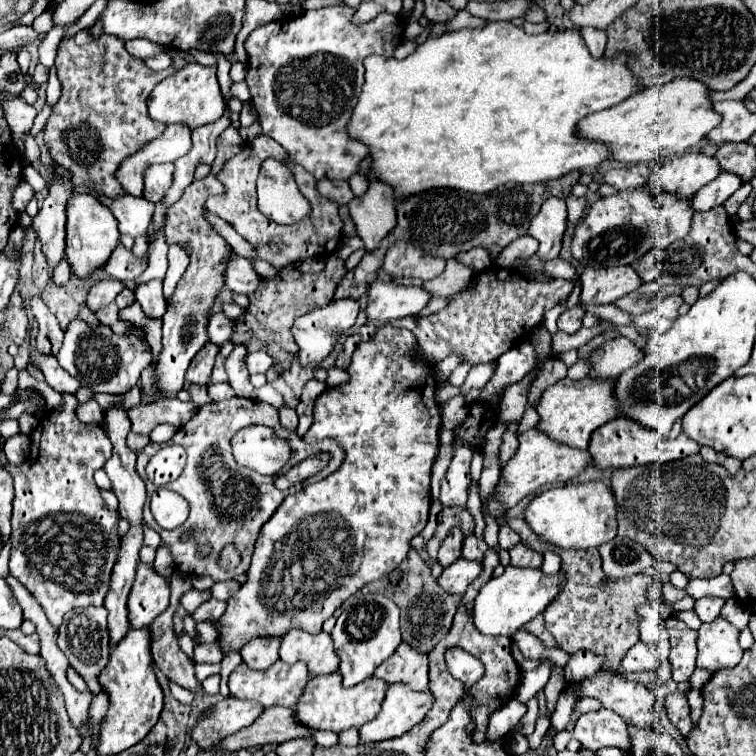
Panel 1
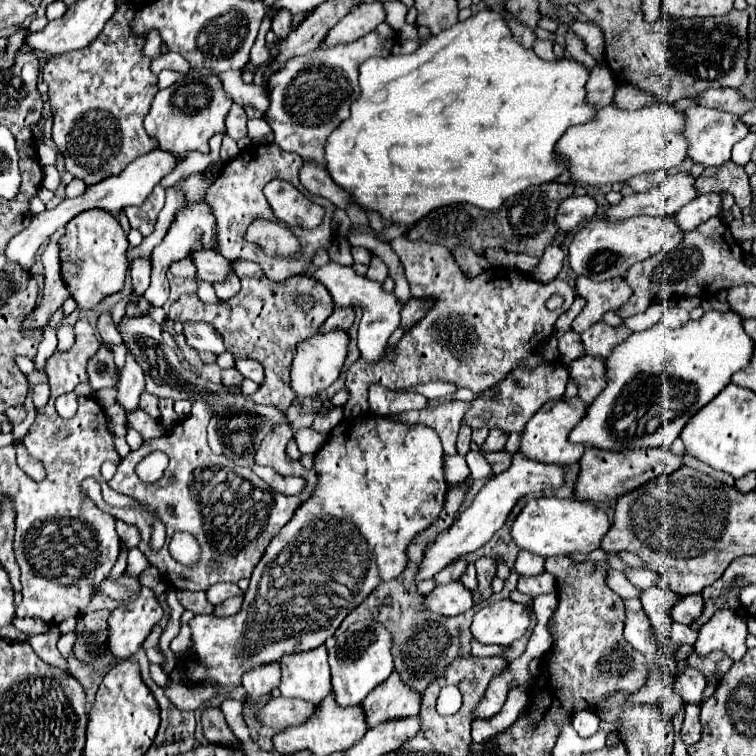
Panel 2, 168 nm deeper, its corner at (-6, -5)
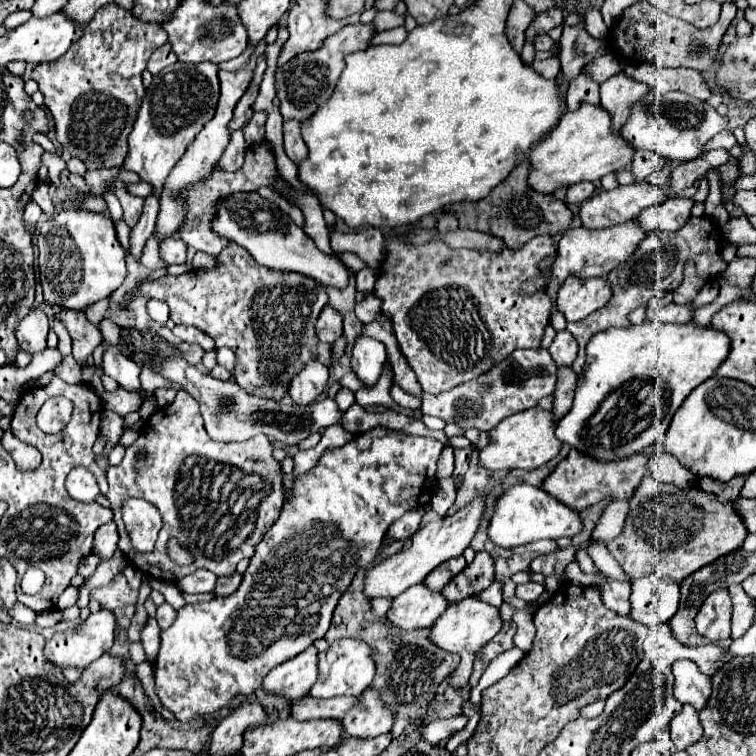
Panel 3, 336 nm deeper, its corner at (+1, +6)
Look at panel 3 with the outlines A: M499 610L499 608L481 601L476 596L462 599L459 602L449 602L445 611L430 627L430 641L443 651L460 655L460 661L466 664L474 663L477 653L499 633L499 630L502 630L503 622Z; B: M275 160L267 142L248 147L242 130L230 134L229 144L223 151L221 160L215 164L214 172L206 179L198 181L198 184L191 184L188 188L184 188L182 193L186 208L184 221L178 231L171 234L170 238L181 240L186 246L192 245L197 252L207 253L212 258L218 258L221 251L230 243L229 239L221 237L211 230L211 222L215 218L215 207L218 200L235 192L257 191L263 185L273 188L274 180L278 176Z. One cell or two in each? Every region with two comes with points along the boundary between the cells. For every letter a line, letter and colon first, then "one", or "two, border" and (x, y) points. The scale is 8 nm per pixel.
A: one
B: two, border (248, 147), (241, 166), (233, 171), (214, 170)

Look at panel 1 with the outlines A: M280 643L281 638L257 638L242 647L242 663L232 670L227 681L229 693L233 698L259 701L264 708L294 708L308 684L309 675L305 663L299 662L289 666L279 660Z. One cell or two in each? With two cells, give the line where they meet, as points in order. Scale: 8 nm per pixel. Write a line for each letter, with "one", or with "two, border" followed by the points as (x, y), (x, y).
A: two, border (279, 660), (276, 660), (264, 670), (252, 669), (242, 662)

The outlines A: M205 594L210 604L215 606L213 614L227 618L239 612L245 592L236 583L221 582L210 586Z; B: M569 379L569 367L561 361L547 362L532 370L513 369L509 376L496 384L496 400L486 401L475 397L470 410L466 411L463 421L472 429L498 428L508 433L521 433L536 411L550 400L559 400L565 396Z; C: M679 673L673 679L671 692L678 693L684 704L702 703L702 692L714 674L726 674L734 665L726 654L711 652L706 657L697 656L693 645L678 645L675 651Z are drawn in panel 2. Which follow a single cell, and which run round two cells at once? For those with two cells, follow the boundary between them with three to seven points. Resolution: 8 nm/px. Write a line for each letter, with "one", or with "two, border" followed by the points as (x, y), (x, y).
A: two, border (242, 596), (228, 598), (221, 601), (215, 607)
B: one
C: two, border (694, 653), (687, 659), (687, 663), (697, 669), (707, 681)

